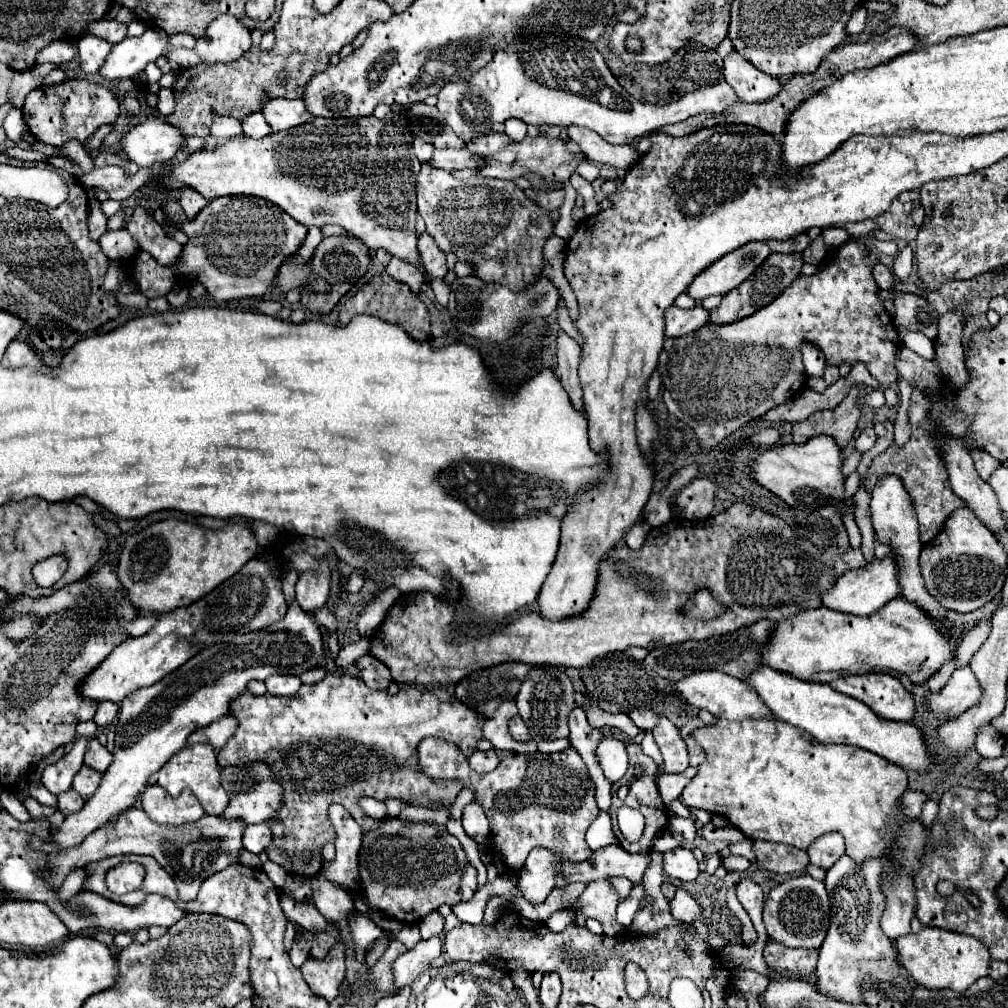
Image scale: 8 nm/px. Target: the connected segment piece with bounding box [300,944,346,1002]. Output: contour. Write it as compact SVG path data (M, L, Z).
M336 944L326 958L322 958L322 960L308 958L300 966L306 984L318 996L324 996L328 1002L332 1002L338 996L336 994L336 950L344 954L344 948L346 948L344 944Z

